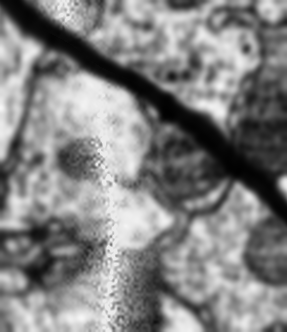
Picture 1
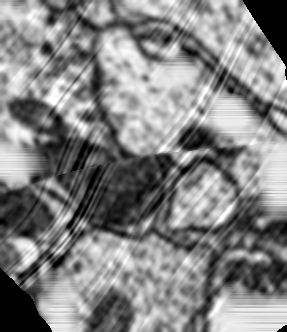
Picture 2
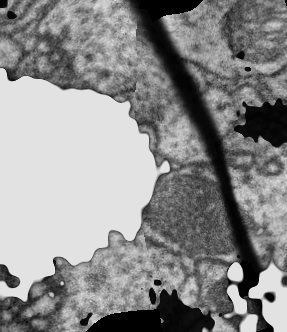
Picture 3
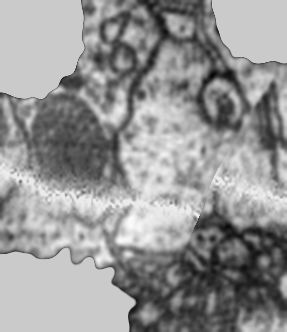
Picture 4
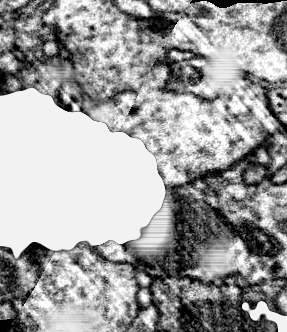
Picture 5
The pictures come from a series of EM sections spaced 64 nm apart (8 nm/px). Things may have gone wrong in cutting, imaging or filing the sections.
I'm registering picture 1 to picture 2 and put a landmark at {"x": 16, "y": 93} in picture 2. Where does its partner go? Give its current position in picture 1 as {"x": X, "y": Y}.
{"x": 176, "y": 73}

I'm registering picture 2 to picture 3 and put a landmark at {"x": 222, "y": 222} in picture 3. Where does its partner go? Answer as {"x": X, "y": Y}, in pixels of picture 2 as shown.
{"x": 46, "y": 162}

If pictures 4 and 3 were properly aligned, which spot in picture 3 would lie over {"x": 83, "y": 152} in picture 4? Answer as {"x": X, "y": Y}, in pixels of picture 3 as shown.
{"x": 198, "y": 197}

